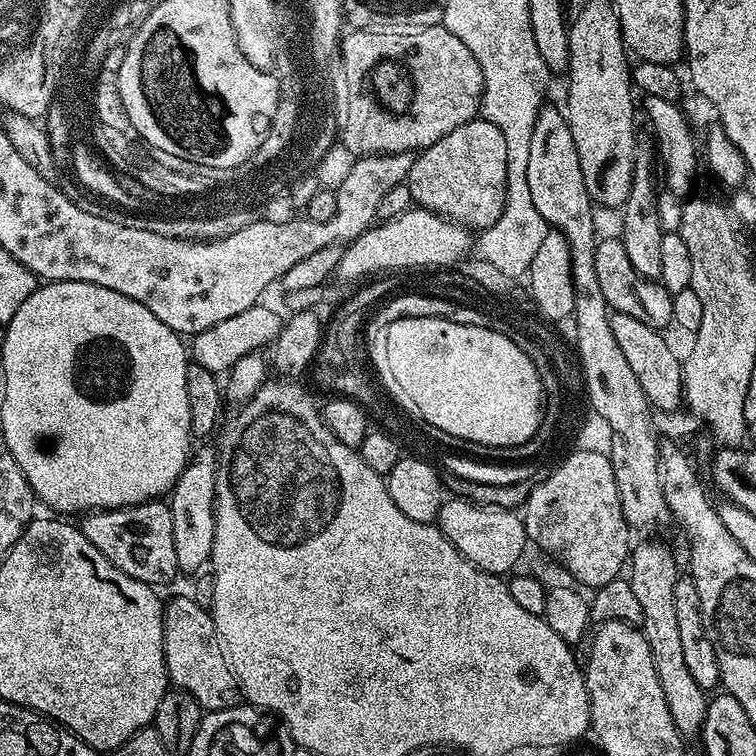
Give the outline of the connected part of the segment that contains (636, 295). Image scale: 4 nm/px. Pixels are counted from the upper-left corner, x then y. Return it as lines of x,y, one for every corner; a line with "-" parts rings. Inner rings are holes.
619,238
597,239
594,267
598,273
602,298
606,298
612,312
630,314
630,318
638,318
638,322
646,322
646,326
657,330
664,330
664,327
672,324
672,293
656,280
648,280
637,274
630,263
630,254
626,254
624,244

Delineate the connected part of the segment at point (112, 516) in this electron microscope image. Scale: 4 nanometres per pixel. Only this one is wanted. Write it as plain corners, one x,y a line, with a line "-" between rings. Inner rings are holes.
163,499
147,500
141,504
135,504
129,508
102,508
94,512
89,512
83,517
82,530
110,562
118,566
130,578
138,578
138,582
146,582
153,586
168,584
175,576
178,576
180,567
178,557
174,554
174,521
170,519
170,510

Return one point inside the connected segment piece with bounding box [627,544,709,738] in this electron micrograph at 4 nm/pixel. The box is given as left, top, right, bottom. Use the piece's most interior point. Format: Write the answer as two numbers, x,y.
653,578

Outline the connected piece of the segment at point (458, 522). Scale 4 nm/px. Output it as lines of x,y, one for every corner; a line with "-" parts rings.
459,498
445,499
440,505
438,527
441,534
449,540
476,568
493,574
511,573
520,555
524,552
524,544
529,543
528,532
524,529
524,521
515,511
506,508
484,508
480,504
472,504
469,500

